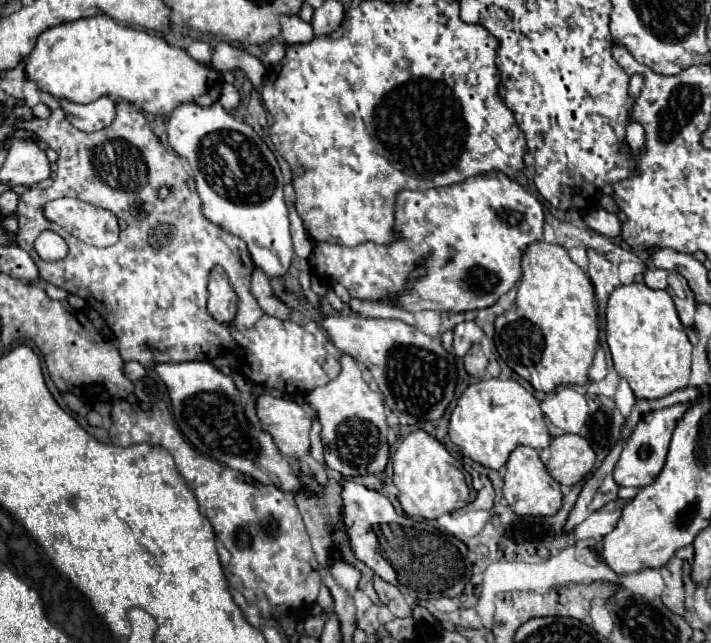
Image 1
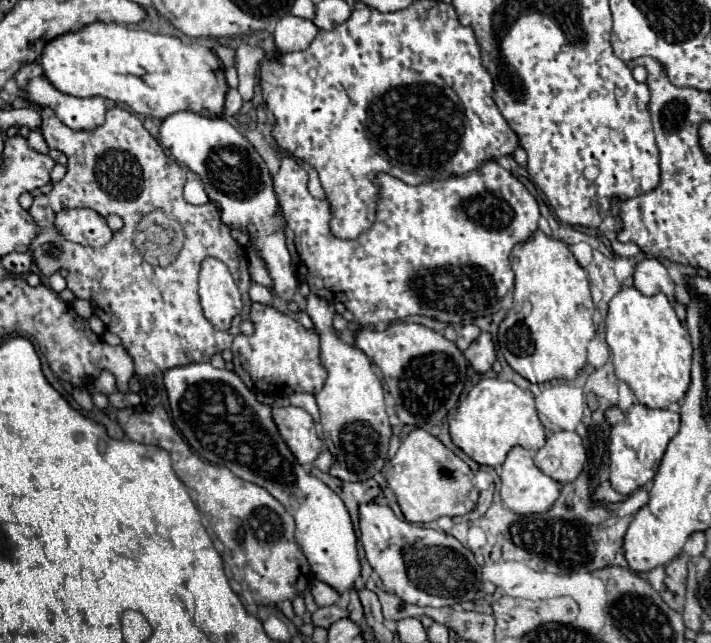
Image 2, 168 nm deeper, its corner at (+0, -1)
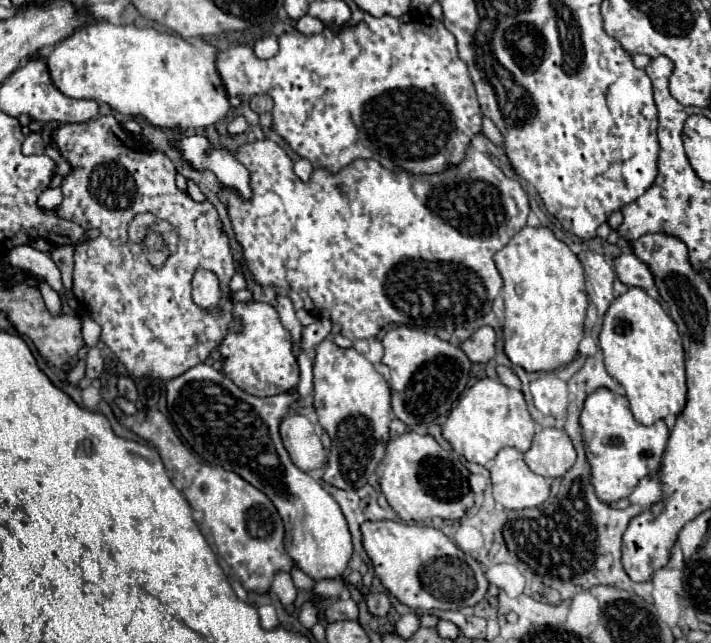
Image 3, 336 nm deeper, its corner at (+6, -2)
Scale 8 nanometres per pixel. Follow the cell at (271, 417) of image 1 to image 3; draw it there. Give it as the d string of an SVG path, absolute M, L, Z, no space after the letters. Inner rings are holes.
M294 413L284 417L280 423L280 437L298 469L308 473L324 463L326 451L314 431L314 425L304 415Z

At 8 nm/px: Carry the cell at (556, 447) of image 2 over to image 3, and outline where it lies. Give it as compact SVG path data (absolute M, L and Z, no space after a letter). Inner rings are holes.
M542 429L534 435L532 447L524 453L526 465L542 477L562 477L576 461L576 449L562 429Z

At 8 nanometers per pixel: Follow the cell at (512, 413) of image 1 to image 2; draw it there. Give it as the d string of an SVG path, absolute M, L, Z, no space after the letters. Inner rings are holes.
M484 378L468 392L457 409L452 414L454 416L446 418L450 438L478 464L500 466L510 448L522 446L526 450L538 450L546 440L544 426L534 408L534 396L528 390L518 388L514 382Z

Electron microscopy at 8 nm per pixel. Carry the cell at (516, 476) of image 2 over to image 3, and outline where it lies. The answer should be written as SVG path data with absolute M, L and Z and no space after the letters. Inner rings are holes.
M504 447L496 455L490 475L494 499L506 509L540 507L550 495L548 481L532 473L524 463L524 453L514 447Z

